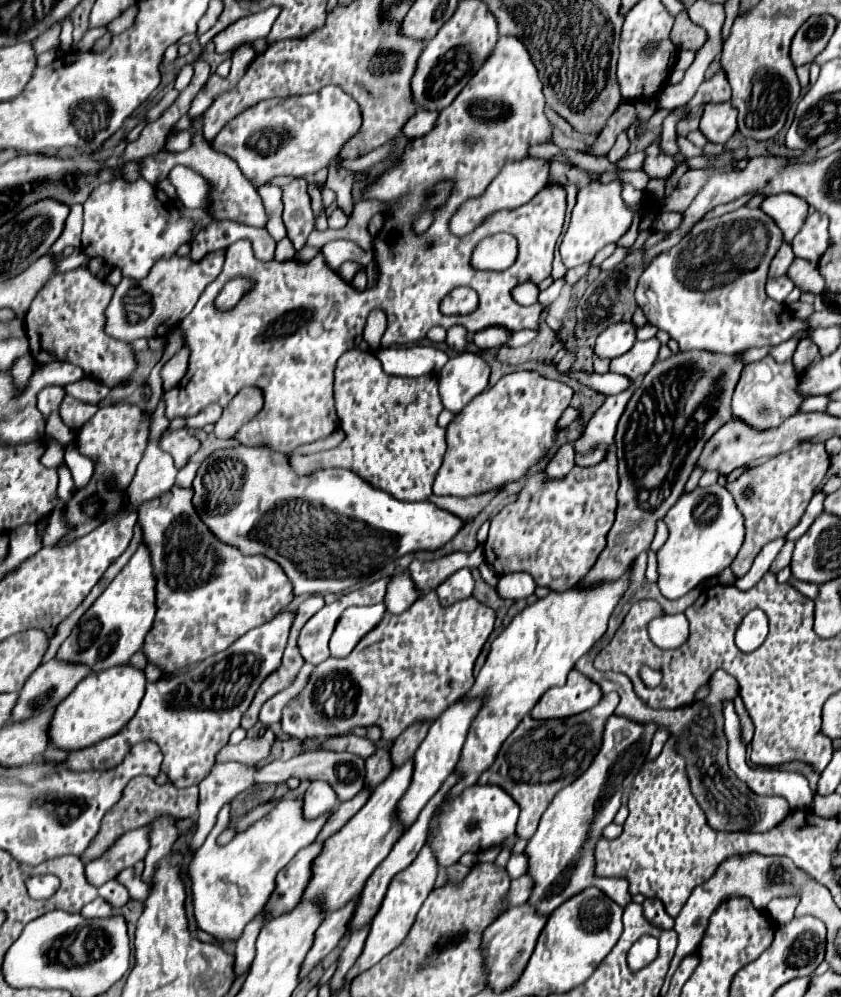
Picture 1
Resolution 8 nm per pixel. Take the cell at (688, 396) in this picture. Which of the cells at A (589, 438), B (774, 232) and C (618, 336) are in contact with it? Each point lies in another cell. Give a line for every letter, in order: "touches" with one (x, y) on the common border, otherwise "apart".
A: touches (621, 415)
B: touches (709, 352)
C: apart

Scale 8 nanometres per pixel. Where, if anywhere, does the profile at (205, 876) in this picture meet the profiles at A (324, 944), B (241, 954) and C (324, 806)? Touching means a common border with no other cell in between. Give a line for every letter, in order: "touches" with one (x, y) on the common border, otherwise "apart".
A: apart
B: touches (243, 928)
C: touches (310, 819)

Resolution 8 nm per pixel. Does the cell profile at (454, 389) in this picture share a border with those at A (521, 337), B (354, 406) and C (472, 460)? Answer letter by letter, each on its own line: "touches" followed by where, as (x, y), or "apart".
A: apart
B: touches (438, 392)
C: touches (471, 399)

